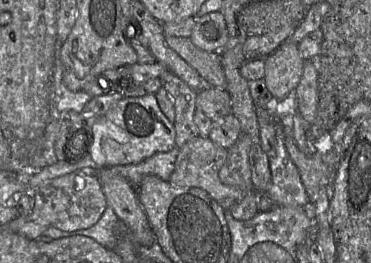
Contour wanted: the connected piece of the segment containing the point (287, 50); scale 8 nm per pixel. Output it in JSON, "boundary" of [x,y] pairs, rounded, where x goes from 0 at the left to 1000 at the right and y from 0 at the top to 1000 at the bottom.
{"boundary":[[[779,148],[712,221],[709,300],[739,373],[760,380],[792,357],[814,289],[819,236],[803,167]]]}

